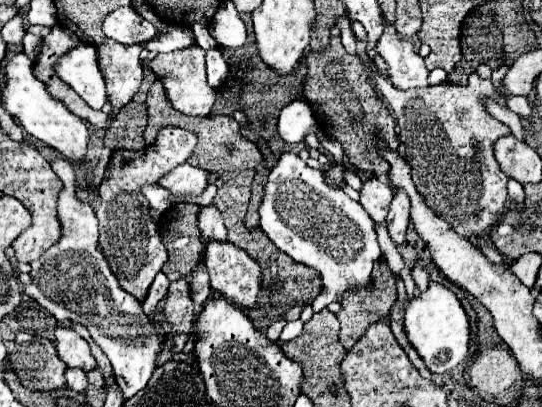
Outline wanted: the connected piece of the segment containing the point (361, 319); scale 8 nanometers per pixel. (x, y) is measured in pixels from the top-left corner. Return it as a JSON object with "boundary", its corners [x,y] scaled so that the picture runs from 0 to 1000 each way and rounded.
{"boundary":[[[710,641],[692,646],[692,700],[685,715],[662,725],[640,725],[629,735],[633,754],[622,769],[629,789],[625,838],[637,857],[648,857],[655,838],[673,818],[673,808],[692,794],[703,774],[714,774],[732,735],[729,681]]]}

